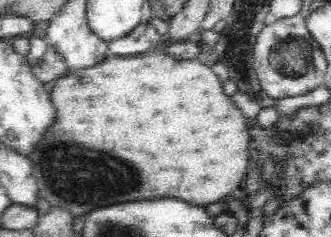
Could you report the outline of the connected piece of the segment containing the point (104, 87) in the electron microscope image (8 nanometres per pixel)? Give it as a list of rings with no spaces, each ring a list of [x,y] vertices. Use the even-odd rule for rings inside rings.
[[[164,49],[146,51],[137,55],[123,57],[112,56],[104,58],[96,66],[67,72],[58,79],[49,92],[51,101],[55,106],[56,120],[45,134],[45,139],[39,142],[35,153],[32,153],[30,162],[32,163],[32,174],[37,180],[39,196],[50,202],[51,206],[62,206],[64,210],[70,210],[74,216],[88,214],[96,208],[120,204],[120,202],[130,202],[130,200],[150,200],[152,196],[164,196],[164,198],[180,198],[186,202],[192,202],[196,206],[208,206],[226,198],[233,190],[238,188],[240,181],[245,180],[249,166],[249,144],[250,133],[248,130],[248,119],[242,112],[234,106],[234,102],[224,94],[222,82],[218,76],[204,64],[196,60],[174,60]]]

